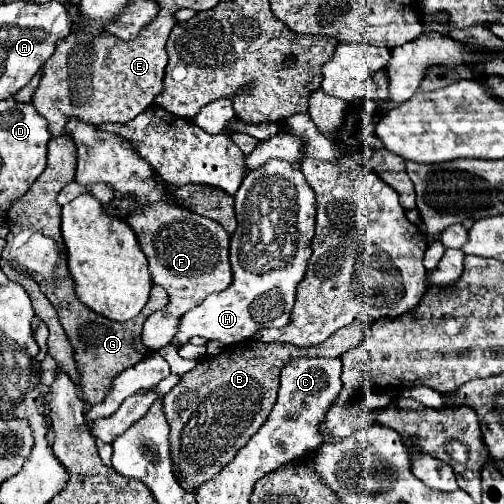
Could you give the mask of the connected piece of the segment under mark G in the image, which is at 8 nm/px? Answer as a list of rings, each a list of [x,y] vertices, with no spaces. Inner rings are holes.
[[[59,282],[59,286],[41,286],[41,292],[47,296],[47,300],[53,304],[53,308],[59,314],[59,322],[75,352],[75,364],[79,368],[79,386],[83,392],[83,402],[91,406],[99,404],[107,396],[107,390],[111,388],[111,382],[119,372],[123,372],[129,366],[135,366],[141,358],[151,354],[151,350],[147,350],[141,344],[141,326],[153,312],[161,310],[169,302],[167,292],[155,284],[151,288],[149,302],[135,318],[127,322],[111,322],[105,316],[89,310],[75,298],[73,282]]]

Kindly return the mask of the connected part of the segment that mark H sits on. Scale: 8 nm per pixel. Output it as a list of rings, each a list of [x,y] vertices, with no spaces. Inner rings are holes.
[[[273,158],[271,162],[265,162],[263,166],[259,166],[259,170],[249,170],[241,182],[241,188],[237,190],[235,194],[235,214],[237,214],[237,230],[235,234],[231,236],[231,246],[229,246],[229,262],[231,262],[231,268],[233,268],[233,282],[227,290],[223,292],[217,292],[217,294],[211,294],[207,300],[203,300],[199,306],[195,306],[193,310],[189,310],[183,320],[181,320],[181,326],[179,326],[179,332],[175,334],[173,338],[173,344],[175,346],[183,346],[189,342],[191,336],[203,336],[207,340],[219,340],[221,344],[229,346],[229,344],[235,344],[235,342],[241,342],[241,340],[247,340],[251,338],[257,330],[263,330],[263,328],[283,328],[291,322],[291,308],[295,304],[295,288],[297,284],[303,280],[305,276],[305,268],[307,268],[307,260],[311,256],[311,240],[313,240],[313,234],[315,234],[315,194],[311,190],[311,186],[307,184],[305,176],[301,174],[301,170],[289,162],[283,162],[279,158]]]

